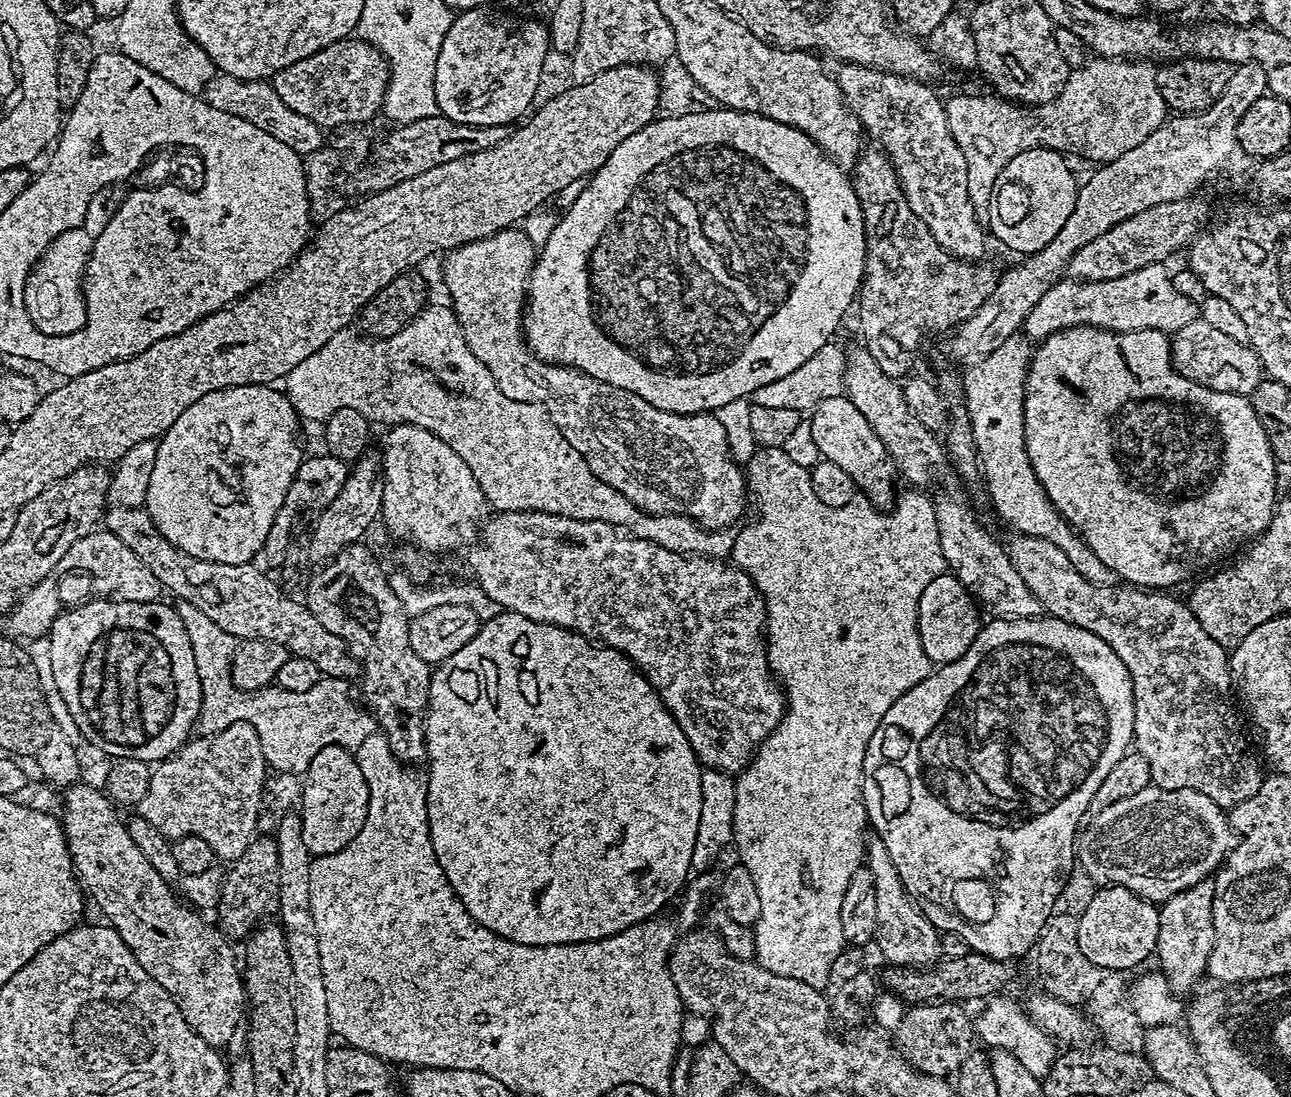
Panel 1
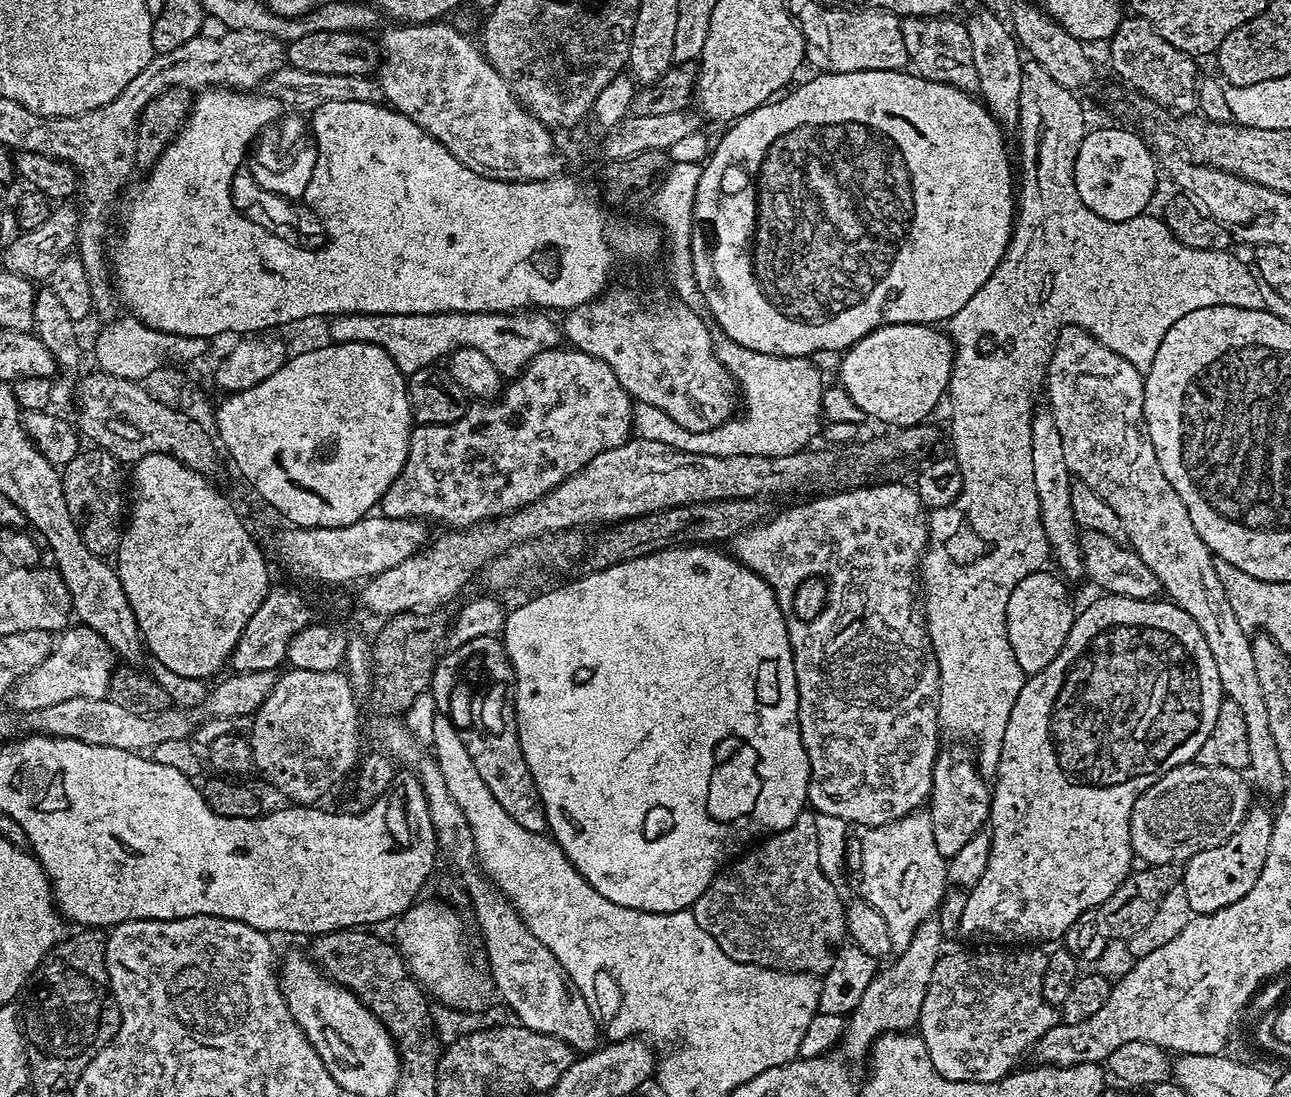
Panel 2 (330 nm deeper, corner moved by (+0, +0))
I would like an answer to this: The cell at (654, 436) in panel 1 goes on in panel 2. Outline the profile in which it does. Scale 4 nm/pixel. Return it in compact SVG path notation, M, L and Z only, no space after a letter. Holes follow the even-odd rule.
M463 312L464 320L460 322L460 347L474 347L486 354L486 358L497 368L501 377L516 376L525 371L531 361L541 352L541 349L555 348L561 343L562 332L558 324L551 320L548 314L507 314Z

